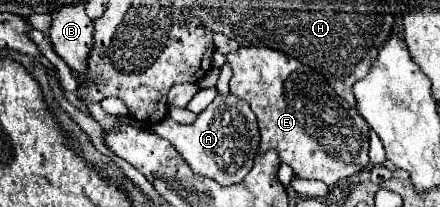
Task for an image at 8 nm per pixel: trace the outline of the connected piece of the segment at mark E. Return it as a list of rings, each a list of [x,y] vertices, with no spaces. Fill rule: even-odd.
[[[257,46],[239,48],[227,54],[227,64],[233,70],[233,76],[229,80],[231,94],[245,100],[257,116],[259,132],[261,132],[259,154],[265,154],[267,150],[275,150],[279,154],[279,160],[287,162],[295,170],[297,178],[321,180],[327,186],[357,174],[369,164],[367,122],[359,116],[355,108],[351,108],[343,98],[339,98],[335,90],[331,90],[331,86],[321,74],[317,74],[309,66],[297,62],[295,58],[283,52],[277,52],[271,48],[257,48]]]

